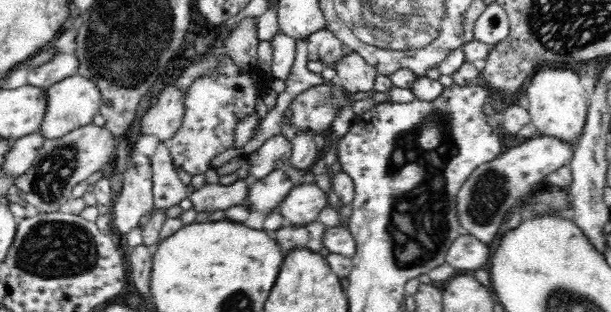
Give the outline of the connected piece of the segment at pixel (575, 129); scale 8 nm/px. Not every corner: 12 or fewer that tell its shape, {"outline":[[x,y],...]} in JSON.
{"outline":[[542,66],[526,93],[537,133],[578,140],[582,71]]}

